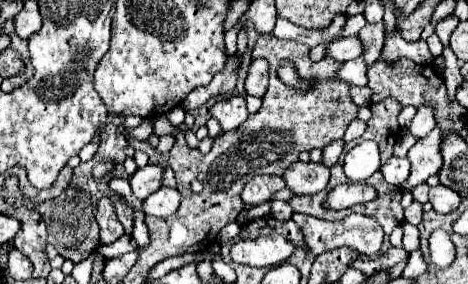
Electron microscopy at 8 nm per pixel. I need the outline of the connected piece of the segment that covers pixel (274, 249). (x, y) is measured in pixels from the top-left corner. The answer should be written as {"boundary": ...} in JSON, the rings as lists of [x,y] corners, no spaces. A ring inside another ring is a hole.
{"boundary":[[[268,234],[254,240],[240,240],[232,246],[232,258],[250,266],[274,266],[288,258],[288,240],[280,234]]]}

